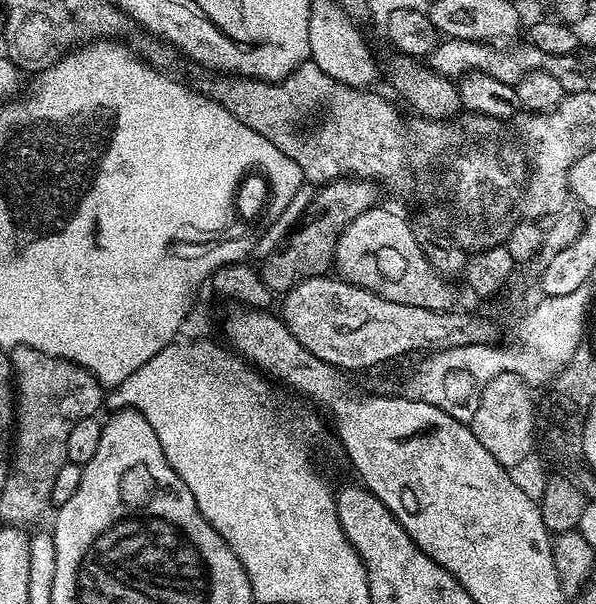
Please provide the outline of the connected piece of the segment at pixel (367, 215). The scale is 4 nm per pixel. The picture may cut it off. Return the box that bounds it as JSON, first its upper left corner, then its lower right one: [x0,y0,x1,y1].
[334,204,454,311]

